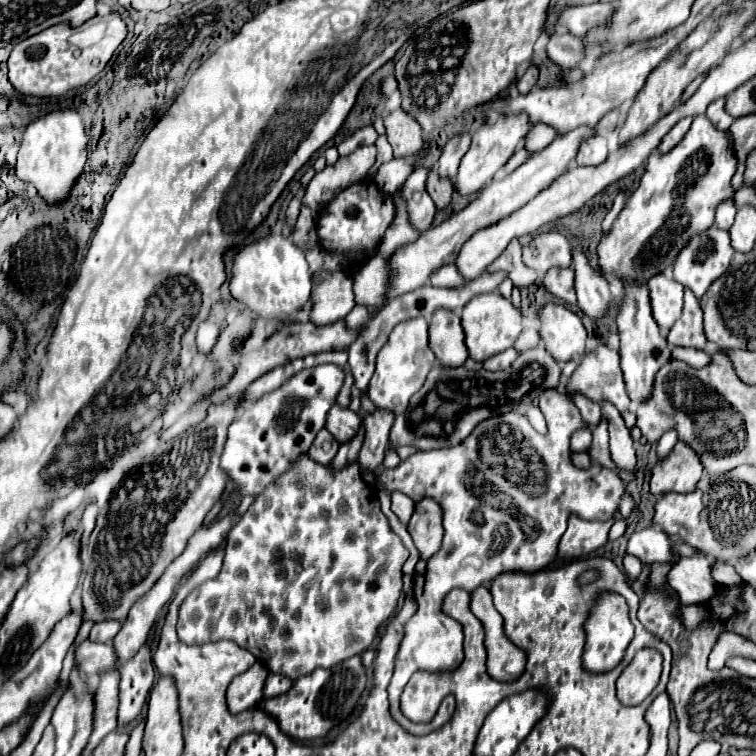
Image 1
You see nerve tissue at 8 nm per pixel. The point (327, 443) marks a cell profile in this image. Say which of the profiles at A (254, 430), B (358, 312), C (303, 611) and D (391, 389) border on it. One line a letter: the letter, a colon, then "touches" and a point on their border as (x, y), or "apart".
A: touches (314, 438)
B: apart
C: touches (316, 459)
D: apart

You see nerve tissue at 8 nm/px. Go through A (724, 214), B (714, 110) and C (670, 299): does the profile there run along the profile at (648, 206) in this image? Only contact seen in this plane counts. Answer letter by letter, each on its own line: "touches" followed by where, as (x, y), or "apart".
A: touches (717, 207)
B: touches (714, 124)
C: touches (652, 277)

